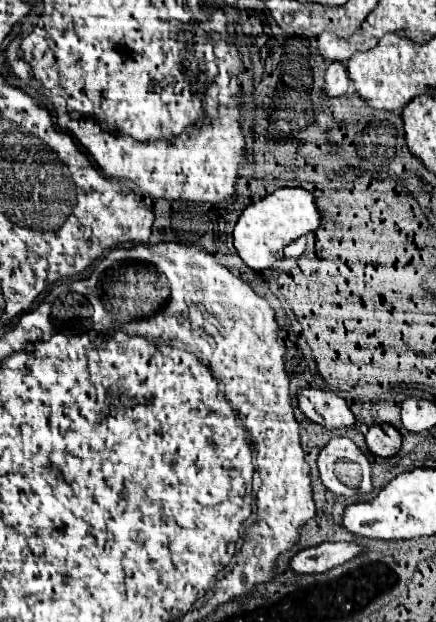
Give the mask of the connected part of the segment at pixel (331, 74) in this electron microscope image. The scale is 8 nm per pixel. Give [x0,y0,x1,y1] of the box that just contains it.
[325,60,353,96]

